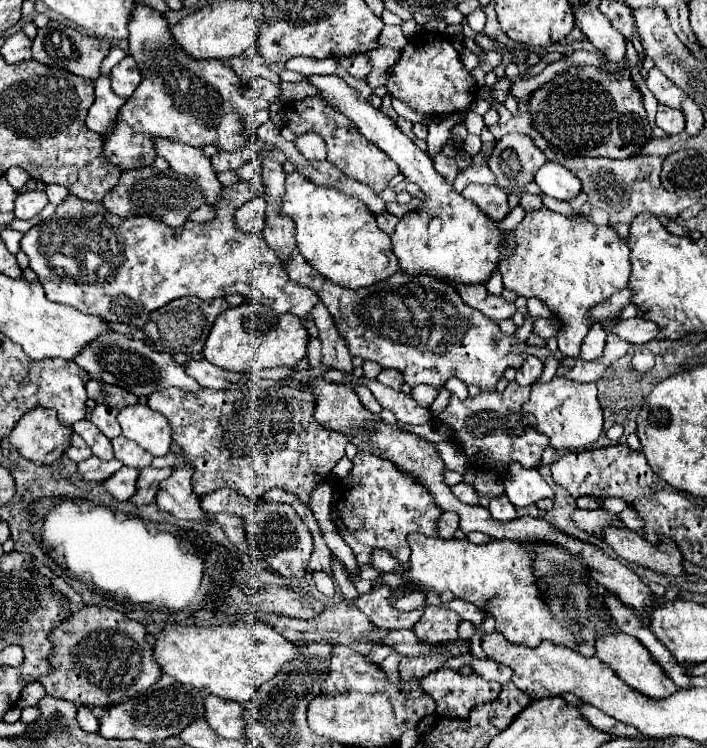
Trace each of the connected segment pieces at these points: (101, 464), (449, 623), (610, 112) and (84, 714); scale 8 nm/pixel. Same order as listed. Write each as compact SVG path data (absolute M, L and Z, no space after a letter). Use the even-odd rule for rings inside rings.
M91 456L83 462L77 464L77 472L81 478L91 480L91 482L103 482L105 478L109 478L111 474L115 474L123 464L119 464L119 460L99 460L97 456Z
M427 606L425 614L419 618L415 624L415 634L423 642L447 642L447 640L457 640L457 626L461 618L443 606Z
M571 66L553 80L531 92L529 112L533 128L553 148L571 156L631 158L651 136L643 98L627 78L615 78L597 66Z
M81 706L77 711L77 721L86 732L98 732L99 720L95 717L91 708Z

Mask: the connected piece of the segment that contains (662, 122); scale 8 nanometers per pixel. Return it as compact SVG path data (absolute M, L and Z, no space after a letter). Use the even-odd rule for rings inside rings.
M659 104L659 108L657 108L657 126L665 134L679 134L685 128L683 114L675 112L675 108L667 108L665 104Z

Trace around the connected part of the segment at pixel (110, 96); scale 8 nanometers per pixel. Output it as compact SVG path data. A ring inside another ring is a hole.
M99 76L95 80L95 102L89 108L89 114L85 118L87 128L105 136L107 130L111 130L111 124L115 124L123 104L125 104L125 98L117 96L111 90L109 76Z

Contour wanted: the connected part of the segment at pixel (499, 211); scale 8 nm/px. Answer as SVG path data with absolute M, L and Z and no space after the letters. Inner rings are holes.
M469 184L465 186L461 196L467 200L473 200L477 208L483 208L483 212L487 212L487 216L491 216L491 220L495 222L503 220L507 214L507 194L497 186Z

